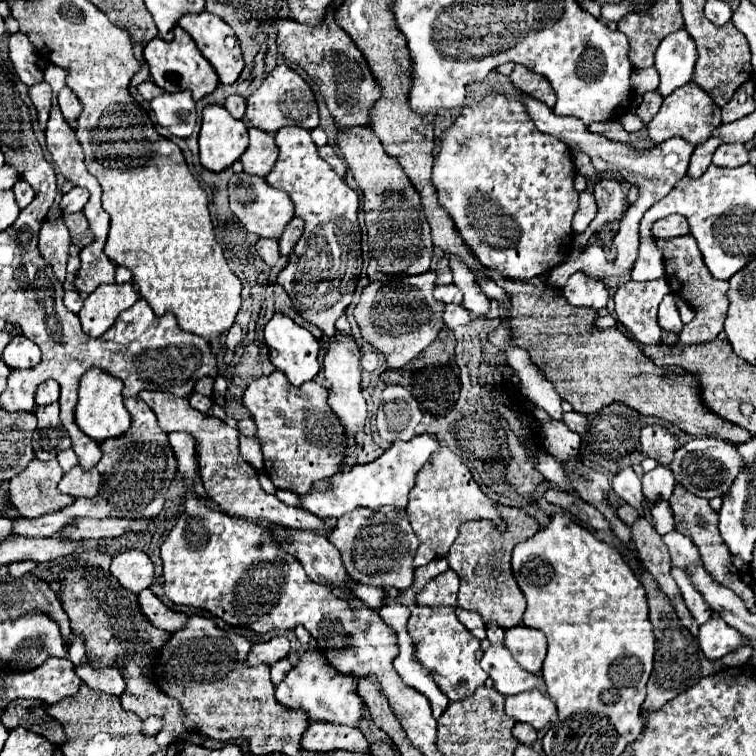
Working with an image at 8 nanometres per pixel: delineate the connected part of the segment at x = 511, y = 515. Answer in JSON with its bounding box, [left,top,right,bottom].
[447,505,539,627]

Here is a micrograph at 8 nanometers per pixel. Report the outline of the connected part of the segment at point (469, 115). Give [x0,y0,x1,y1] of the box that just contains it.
[433,93,579,281]

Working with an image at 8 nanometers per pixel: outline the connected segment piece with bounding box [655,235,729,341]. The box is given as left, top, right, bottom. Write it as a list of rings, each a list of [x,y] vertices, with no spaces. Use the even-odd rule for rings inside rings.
[[[683,235],[683,237],[675,237],[675,239],[655,239],[655,243],[663,253],[665,279],[671,285],[671,291],[691,303],[699,329],[705,329],[705,341],[715,339],[723,331],[723,321],[727,317],[729,283],[715,279],[707,271],[707,267],[703,263],[703,255],[699,255],[697,243],[691,235]]]

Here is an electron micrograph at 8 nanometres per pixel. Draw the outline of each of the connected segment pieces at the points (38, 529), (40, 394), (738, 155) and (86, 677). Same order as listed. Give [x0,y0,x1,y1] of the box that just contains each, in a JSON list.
[[15,397,175,537],[35,381,59,405],[713,143,749,167],[77,663,125,695]]

